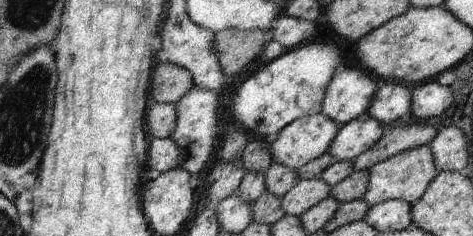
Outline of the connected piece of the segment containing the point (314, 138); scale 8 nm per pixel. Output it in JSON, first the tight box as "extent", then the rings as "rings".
{"extent":[269,112,339,170],"rings":[[[321,112],[286,125],[269,147],[272,163],[297,170],[329,151],[339,125]]]}

